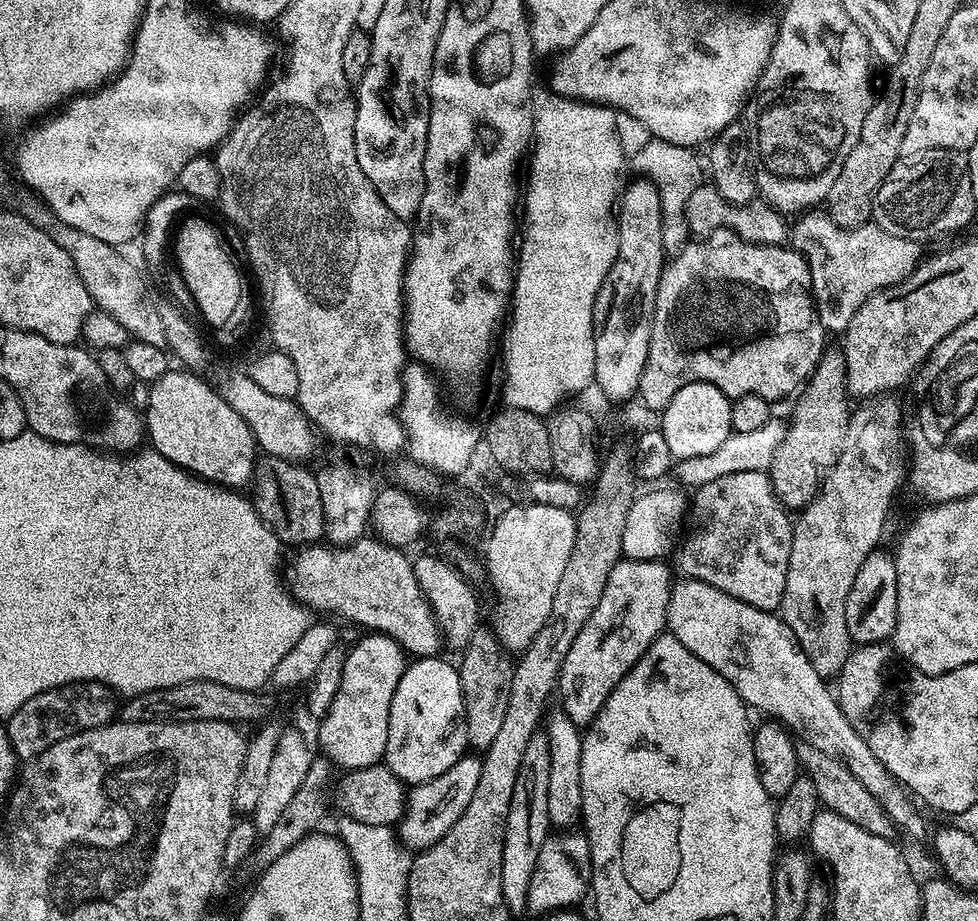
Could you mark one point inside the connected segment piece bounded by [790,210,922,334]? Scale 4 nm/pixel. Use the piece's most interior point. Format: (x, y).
(846, 267)

